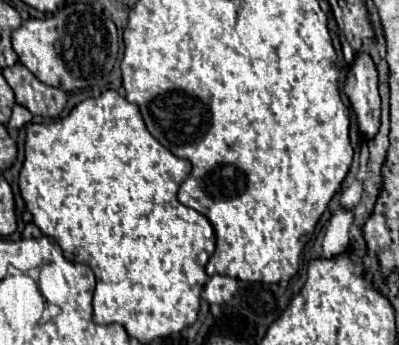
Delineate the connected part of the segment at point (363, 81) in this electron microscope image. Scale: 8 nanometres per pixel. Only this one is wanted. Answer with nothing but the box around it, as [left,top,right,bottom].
[344,54,380,140]

